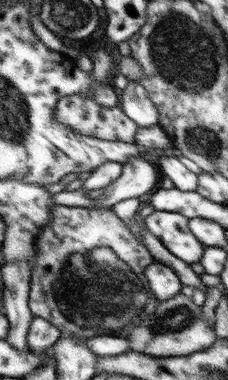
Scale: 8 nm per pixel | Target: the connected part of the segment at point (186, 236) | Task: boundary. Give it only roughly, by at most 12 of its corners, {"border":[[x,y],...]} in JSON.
{"border":[[153,211],[141,221],[179,260],[202,259],[205,247],[179,213]]}

